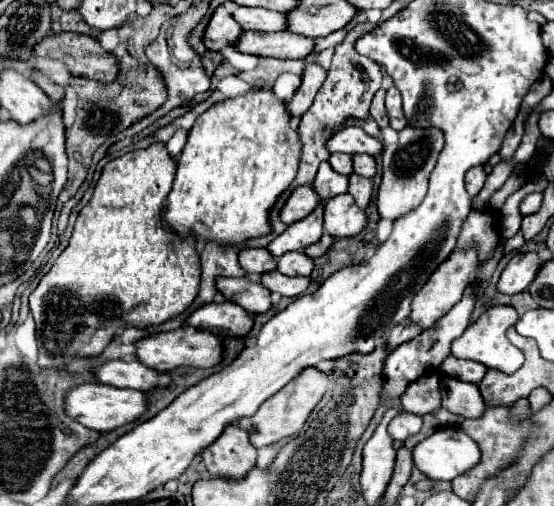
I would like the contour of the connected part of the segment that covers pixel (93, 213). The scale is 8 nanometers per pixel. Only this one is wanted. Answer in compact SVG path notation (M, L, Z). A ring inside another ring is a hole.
M164 143L126 153L104 167L88 207L76 219L68 247L30 295L40 369L60 369L74 359L98 357L120 325L156 327L192 305L200 285L196 241L174 243L162 215L174 173L176 163Z

